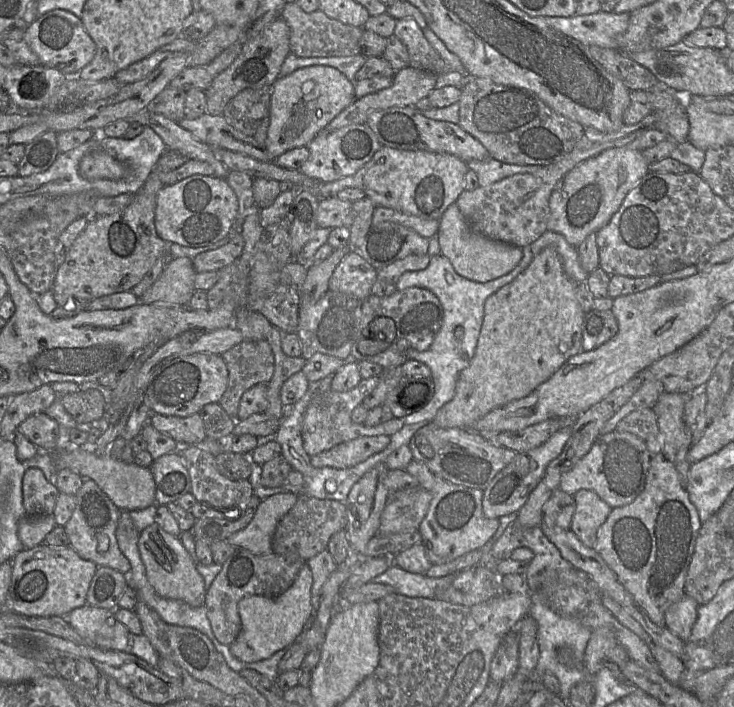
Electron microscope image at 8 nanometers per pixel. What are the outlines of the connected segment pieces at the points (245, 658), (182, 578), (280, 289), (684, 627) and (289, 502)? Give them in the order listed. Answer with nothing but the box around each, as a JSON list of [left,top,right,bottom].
[[229,563,312,662],[138,524,207,607],[260,283,301,334],[665,594,698,642],[226,492,298,555]]

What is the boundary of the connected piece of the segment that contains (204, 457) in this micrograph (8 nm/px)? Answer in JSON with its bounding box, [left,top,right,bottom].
[180,445,254,508]

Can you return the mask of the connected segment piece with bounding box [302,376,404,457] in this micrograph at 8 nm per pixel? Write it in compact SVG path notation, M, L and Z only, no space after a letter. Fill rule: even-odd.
M379 376L362 379L356 387L349 391L337 392L329 390L318 395L311 401L306 410L302 426L303 448L310 457L330 450L338 444L359 437L378 435L392 436L401 430L404 423L400 418L394 417L387 422L373 427L355 423L351 419L353 410L362 404L365 397L371 394L371 392L378 386L379 381Z

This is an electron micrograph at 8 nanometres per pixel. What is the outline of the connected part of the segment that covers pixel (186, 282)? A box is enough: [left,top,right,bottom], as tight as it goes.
[139,258,196,305]

